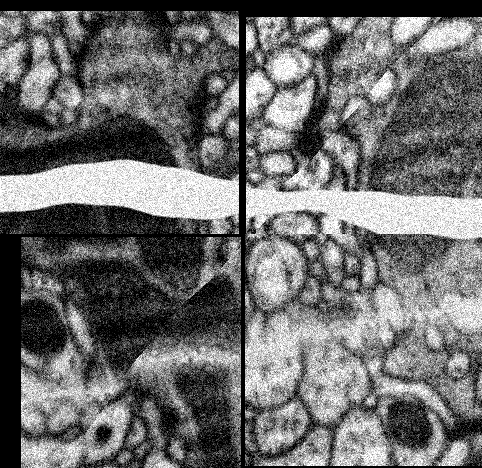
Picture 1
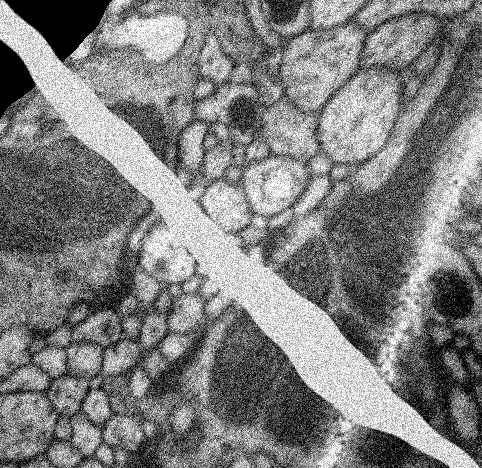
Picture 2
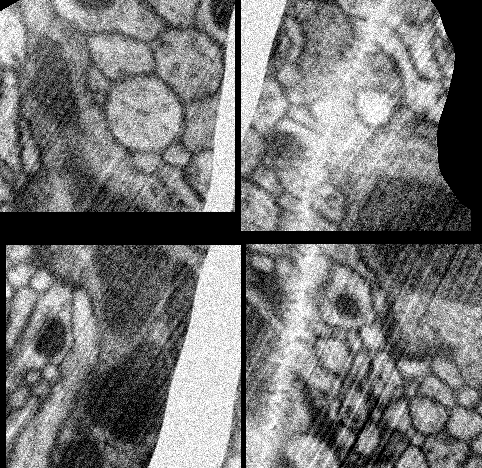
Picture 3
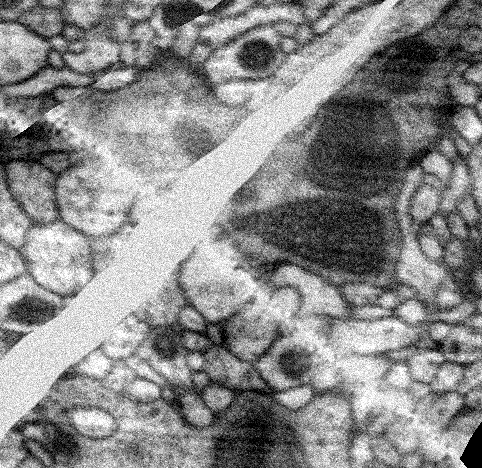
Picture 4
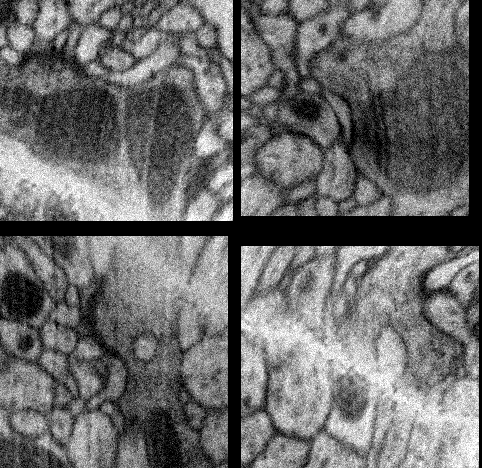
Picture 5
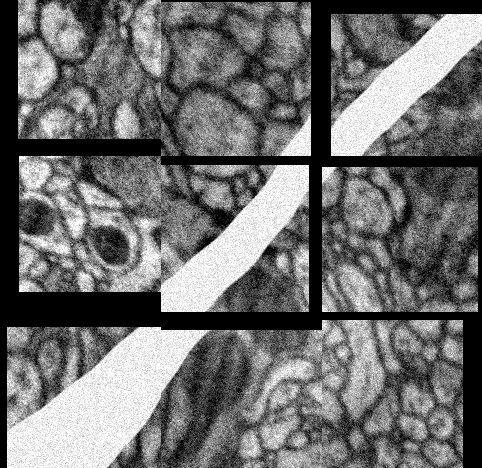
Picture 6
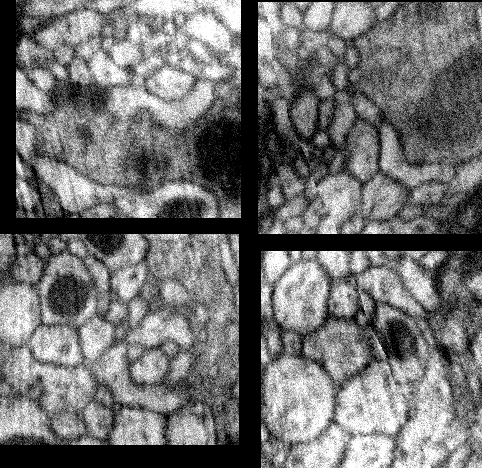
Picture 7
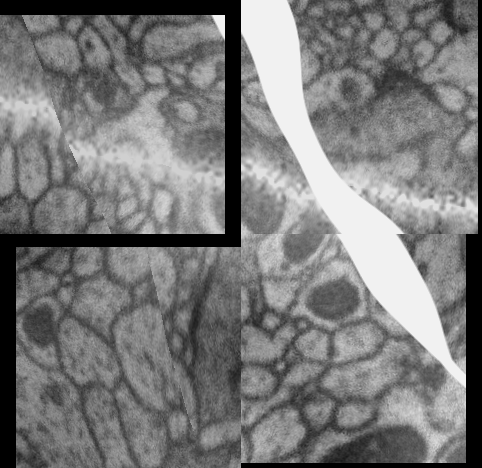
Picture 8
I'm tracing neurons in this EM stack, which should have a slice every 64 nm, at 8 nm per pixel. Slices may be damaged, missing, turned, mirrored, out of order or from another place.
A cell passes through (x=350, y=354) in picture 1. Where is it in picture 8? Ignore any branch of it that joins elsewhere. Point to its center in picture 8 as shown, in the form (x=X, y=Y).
(x=83, y=355)

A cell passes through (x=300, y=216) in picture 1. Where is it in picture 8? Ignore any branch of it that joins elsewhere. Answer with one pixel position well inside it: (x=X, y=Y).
(x=57, y=217)

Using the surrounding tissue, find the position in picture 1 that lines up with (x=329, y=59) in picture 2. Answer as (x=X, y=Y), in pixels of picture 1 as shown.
(x=329, y=394)

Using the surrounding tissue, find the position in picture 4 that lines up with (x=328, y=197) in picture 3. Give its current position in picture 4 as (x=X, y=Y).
(x=212, y=393)

